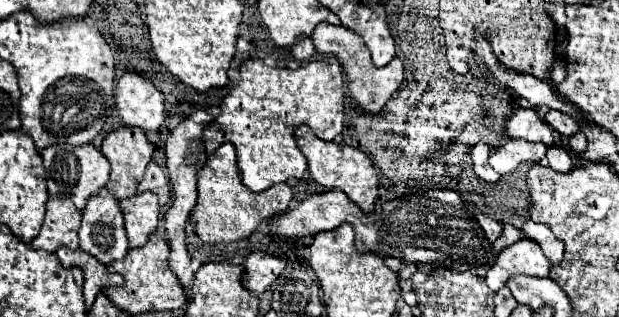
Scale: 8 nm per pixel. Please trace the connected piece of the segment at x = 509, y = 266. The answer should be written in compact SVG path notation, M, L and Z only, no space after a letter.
M519 239L515 245L499 253L497 263L493 265L493 269L489 269L485 281L491 291L499 291L513 273L531 275L531 277L547 277L549 269L551 269L551 263L541 253L541 247L533 245L533 241Z

